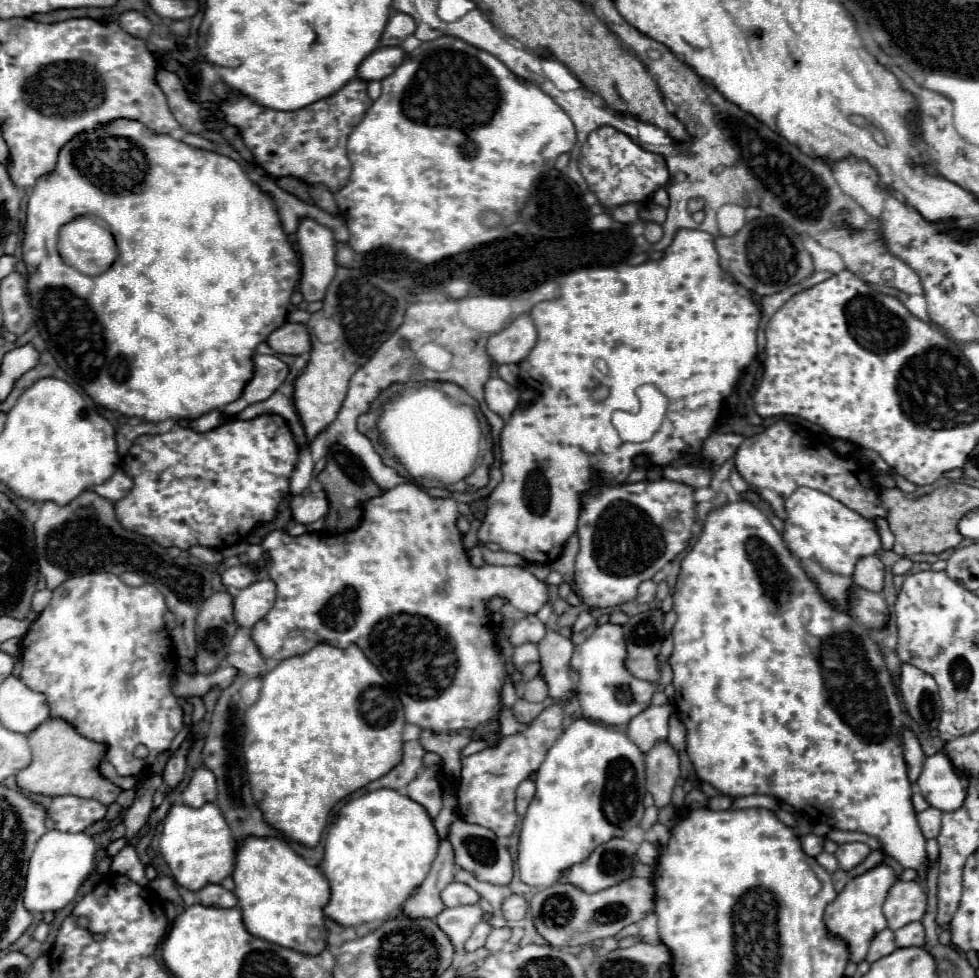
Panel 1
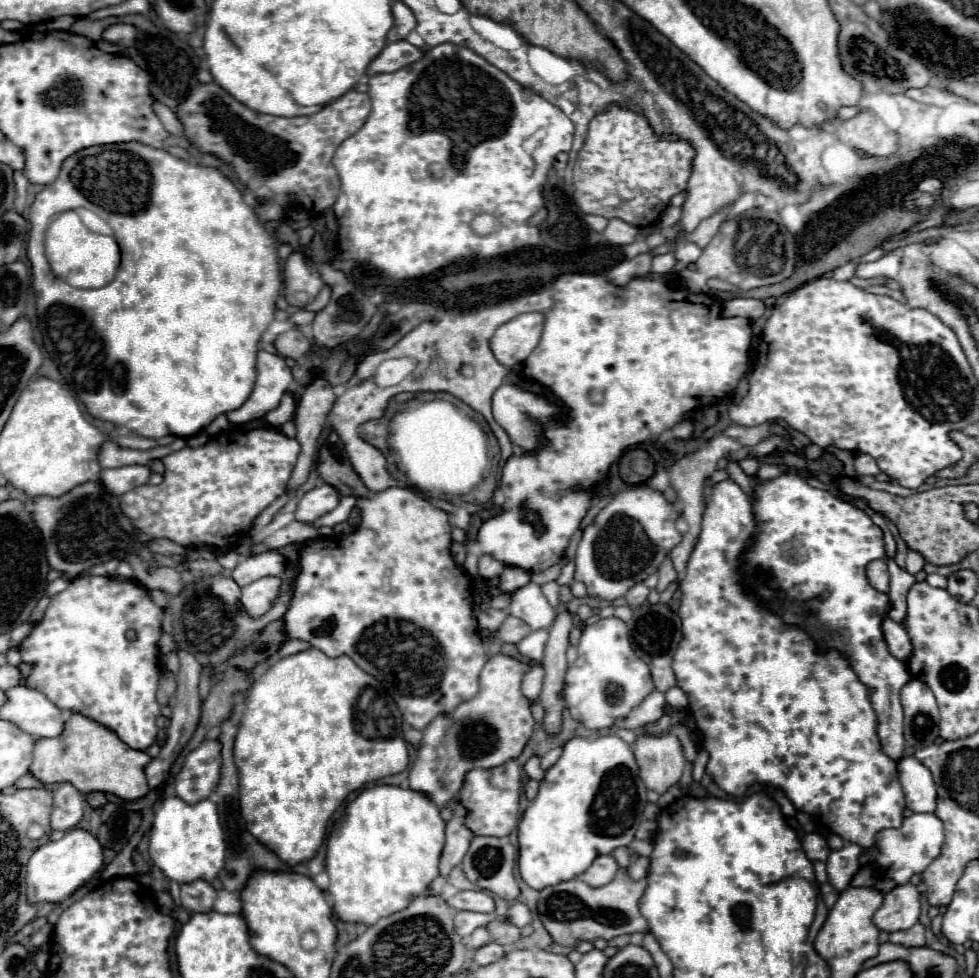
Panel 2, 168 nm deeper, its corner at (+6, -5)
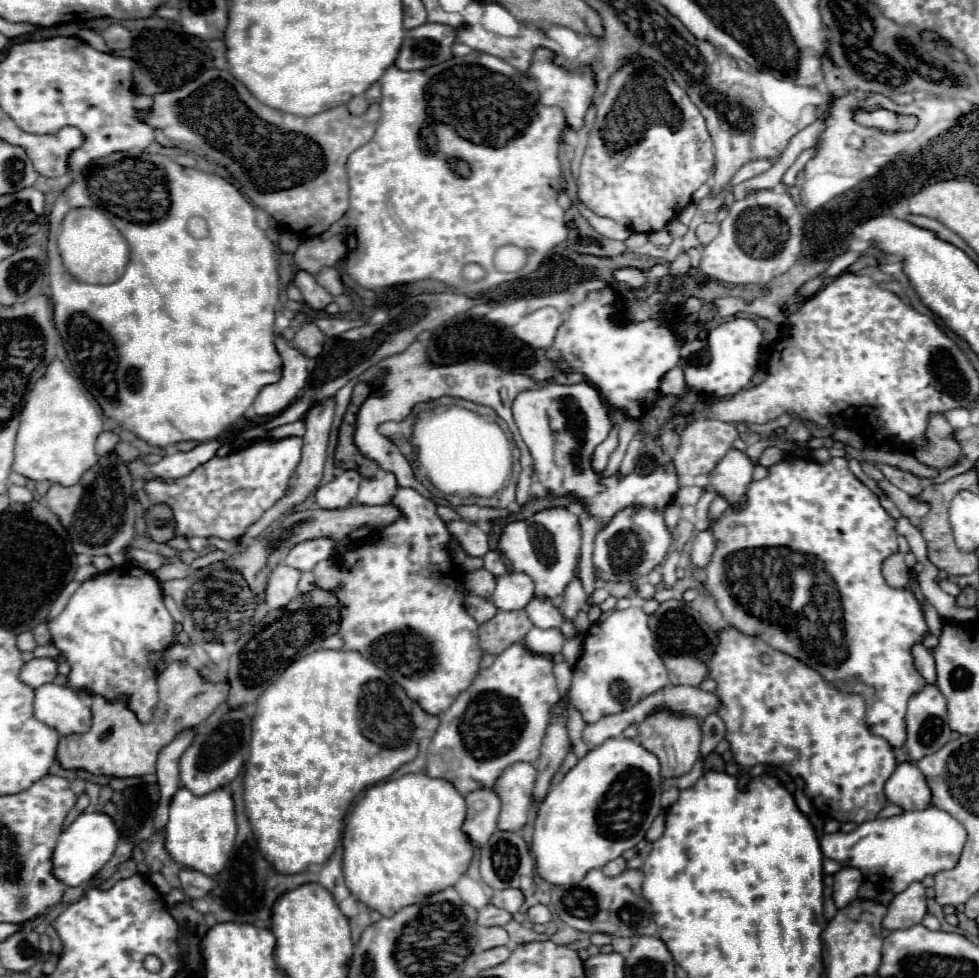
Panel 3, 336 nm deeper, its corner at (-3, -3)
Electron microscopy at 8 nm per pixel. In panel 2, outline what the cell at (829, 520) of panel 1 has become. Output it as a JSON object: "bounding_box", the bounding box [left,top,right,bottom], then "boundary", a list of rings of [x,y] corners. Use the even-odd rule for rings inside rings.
{"bounding_box":[744,474,910,762],"boundary":[[[782,474],[774,480],[764,484],[754,484],[756,500],[756,524],[758,536],[750,550],[744,554],[746,566],[744,584],[750,592],[758,594],[766,606],[778,612],[788,624],[802,626],[820,646],[832,646],[840,654],[844,654],[850,662],[860,680],[870,688],[870,700],[878,714],[878,736],[882,742],[882,750],[894,762],[904,758],[904,734],[902,734],[902,704],[900,704],[900,688],[910,680],[910,672],[906,672],[906,664],[896,660],[884,642],[880,624],[888,610],[888,596],[874,590],[866,580],[866,564],[876,558],[884,558],[884,540],[882,530],[872,522],[872,518],[854,508],[848,502],[834,498],[832,494],[808,486],[800,476]],[[796,610],[806,612],[804,620],[794,616]]]}

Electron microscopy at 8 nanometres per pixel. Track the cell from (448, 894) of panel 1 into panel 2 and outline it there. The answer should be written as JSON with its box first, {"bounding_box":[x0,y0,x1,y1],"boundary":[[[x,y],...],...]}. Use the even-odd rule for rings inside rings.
{"bounding_box":[446,890,494,912],"boundary":[[[462,890],[450,898],[446,904],[454,910],[472,910],[472,912],[494,912],[494,900],[482,890]]]}

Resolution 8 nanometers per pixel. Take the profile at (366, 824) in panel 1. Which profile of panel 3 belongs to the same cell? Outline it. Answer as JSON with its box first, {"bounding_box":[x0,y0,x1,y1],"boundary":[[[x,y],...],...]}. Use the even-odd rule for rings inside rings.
{"bounding_box":[343,772,475,916],"boundary":[[[415,772],[405,774],[397,780],[387,780],[385,784],[395,786],[375,784],[367,788],[361,800],[347,816],[343,832],[343,872],[353,896],[357,896],[361,902],[381,912],[383,916],[391,916],[395,914],[395,910],[401,910],[403,906],[411,906],[425,896],[455,886],[471,864],[475,844],[461,830],[467,816],[465,798],[449,780],[431,778],[425,772]]]}

